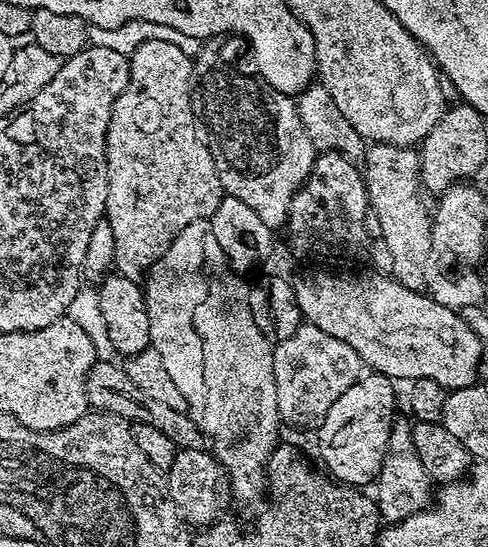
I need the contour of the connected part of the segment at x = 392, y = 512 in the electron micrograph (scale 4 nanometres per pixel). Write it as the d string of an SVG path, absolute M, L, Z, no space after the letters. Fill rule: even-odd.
M402 419L395 420L389 433L388 451L382 461L374 488L374 498L378 505L378 514L383 522L393 525L414 514L429 508L434 497L434 483L420 462L416 452L413 424Z

